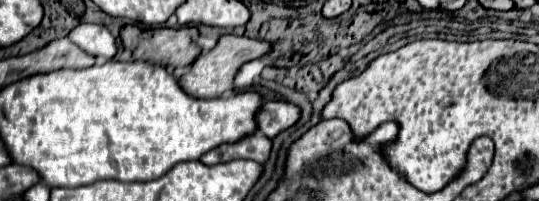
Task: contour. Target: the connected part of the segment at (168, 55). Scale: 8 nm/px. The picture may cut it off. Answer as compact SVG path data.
M182 26L182 28L158 28L152 32L150 38L140 40L140 44L136 48L132 48L134 58L136 60L148 60L160 66L188 66L190 62L194 62L194 58L200 54L200 48L194 44L196 38L196 28L194 26Z

